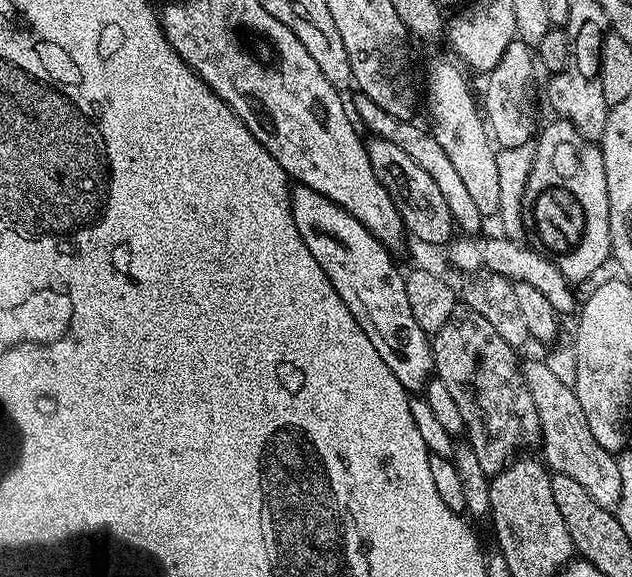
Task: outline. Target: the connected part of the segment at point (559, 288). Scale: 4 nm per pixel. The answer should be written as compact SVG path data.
M460 236L452 240L447 249L448 262L456 270L467 271L466 273L482 273L491 271L495 275L500 275L511 280L512 283L528 283L533 285L545 296L545 301L553 305L560 317L567 317L567 314L574 312L577 307L572 284L567 282L567 278L561 273L559 266L554 263L546 254L538 255L535 251L530 251L527 247L522 247L519 241L511 237L503 239L483 239L484 237Z

